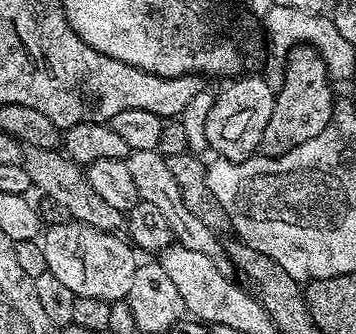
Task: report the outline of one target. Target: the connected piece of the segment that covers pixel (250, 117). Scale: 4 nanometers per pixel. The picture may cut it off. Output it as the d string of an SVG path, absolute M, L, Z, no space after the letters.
M238 76L220 94L214 96L211 112L207 114L207 143L218 158L226 161L245 161L261 148L263 131L275 107L275 89L264 76Z

